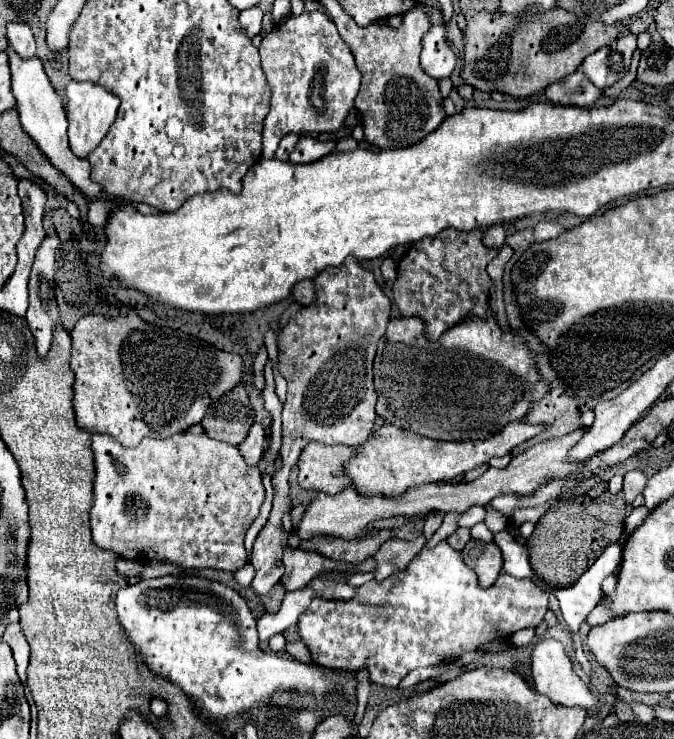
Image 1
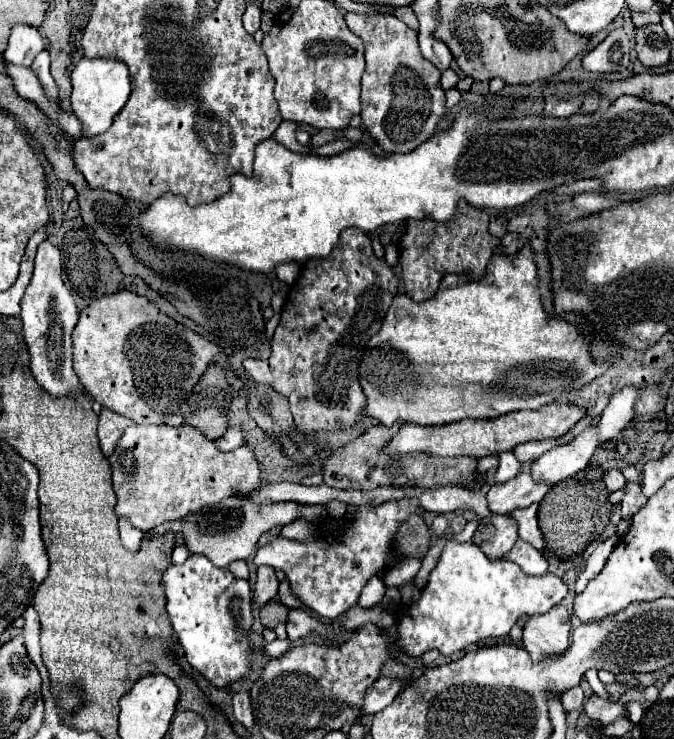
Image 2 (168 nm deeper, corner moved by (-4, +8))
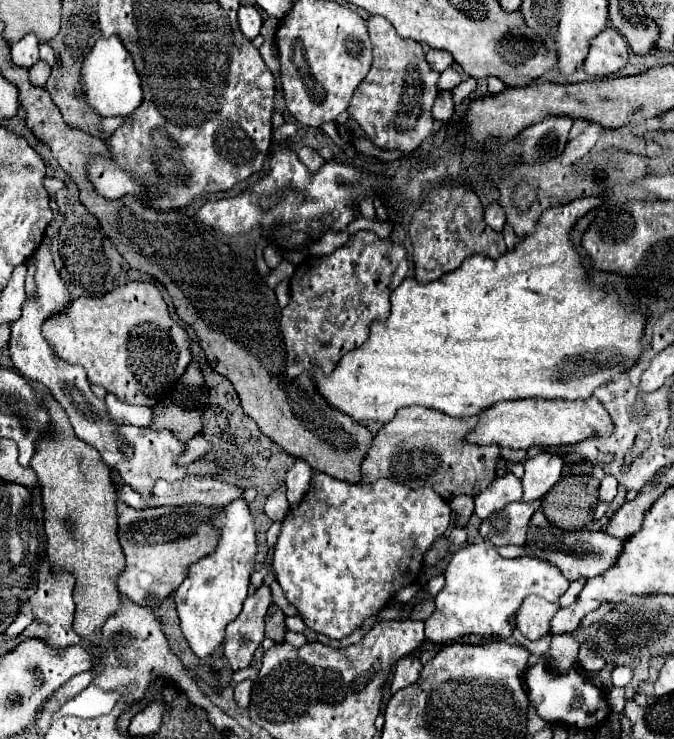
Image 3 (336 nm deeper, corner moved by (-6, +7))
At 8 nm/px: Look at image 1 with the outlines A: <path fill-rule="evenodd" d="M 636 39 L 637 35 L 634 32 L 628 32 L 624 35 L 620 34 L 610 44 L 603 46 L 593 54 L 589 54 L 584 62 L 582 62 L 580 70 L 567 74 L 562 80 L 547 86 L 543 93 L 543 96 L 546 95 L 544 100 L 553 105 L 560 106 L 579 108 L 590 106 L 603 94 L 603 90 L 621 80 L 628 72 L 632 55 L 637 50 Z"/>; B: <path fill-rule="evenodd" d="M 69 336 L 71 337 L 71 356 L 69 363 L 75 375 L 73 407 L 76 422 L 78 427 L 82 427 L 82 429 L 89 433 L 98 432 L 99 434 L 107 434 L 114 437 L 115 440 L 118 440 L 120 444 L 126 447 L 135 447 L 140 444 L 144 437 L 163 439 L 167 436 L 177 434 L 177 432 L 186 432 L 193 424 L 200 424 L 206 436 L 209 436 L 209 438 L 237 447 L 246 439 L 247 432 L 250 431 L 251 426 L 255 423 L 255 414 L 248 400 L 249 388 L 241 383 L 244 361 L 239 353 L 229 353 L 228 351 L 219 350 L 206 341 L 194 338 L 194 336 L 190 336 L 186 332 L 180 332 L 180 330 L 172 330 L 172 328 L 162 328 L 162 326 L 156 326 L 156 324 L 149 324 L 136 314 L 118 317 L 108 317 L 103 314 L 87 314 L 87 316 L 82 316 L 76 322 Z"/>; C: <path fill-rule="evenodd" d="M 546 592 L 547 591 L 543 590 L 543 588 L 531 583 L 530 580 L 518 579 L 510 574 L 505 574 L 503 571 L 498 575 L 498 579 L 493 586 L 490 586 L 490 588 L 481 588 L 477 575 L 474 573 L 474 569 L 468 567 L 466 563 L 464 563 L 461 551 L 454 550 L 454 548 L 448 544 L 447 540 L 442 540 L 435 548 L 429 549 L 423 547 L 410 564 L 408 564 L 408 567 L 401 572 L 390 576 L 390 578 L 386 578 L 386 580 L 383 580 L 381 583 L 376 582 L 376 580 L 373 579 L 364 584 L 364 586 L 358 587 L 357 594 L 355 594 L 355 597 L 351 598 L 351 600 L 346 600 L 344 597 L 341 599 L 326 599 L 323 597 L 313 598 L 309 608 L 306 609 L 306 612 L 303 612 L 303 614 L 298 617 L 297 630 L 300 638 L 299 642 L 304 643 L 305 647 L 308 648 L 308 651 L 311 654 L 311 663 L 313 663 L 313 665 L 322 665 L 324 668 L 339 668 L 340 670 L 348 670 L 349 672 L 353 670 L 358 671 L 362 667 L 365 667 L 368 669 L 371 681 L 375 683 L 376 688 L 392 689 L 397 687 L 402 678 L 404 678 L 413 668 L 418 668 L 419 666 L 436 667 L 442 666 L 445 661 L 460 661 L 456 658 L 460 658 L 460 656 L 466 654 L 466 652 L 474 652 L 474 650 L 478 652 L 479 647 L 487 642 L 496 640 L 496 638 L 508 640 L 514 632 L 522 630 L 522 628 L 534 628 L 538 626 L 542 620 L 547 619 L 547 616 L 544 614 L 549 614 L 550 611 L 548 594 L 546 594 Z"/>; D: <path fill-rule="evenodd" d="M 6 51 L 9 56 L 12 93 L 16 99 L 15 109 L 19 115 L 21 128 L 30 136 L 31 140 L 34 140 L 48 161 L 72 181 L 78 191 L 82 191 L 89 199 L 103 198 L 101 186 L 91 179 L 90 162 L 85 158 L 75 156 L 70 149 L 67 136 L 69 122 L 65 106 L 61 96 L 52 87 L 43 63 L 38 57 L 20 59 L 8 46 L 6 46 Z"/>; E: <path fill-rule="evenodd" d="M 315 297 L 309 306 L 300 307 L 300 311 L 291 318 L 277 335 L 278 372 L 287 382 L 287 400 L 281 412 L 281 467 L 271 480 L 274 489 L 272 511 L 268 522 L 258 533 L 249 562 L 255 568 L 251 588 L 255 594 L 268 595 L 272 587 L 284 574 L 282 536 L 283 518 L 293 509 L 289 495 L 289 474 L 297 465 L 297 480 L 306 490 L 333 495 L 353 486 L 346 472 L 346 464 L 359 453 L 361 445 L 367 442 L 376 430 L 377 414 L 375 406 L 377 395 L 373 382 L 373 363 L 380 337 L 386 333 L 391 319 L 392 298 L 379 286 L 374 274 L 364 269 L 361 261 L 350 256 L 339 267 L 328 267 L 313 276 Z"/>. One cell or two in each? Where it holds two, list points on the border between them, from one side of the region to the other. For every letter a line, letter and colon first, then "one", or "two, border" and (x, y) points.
A: two, border (580, 69), (587, 79), (602, 90)
B: two, border (240, 383), (236, 383), (219, 395), (206, 408), (206, 413), (199, 423)
C: one
D: one
E: two, border (360, 446), (311, 442), (300, 453), (296, 461), (297, 464)

